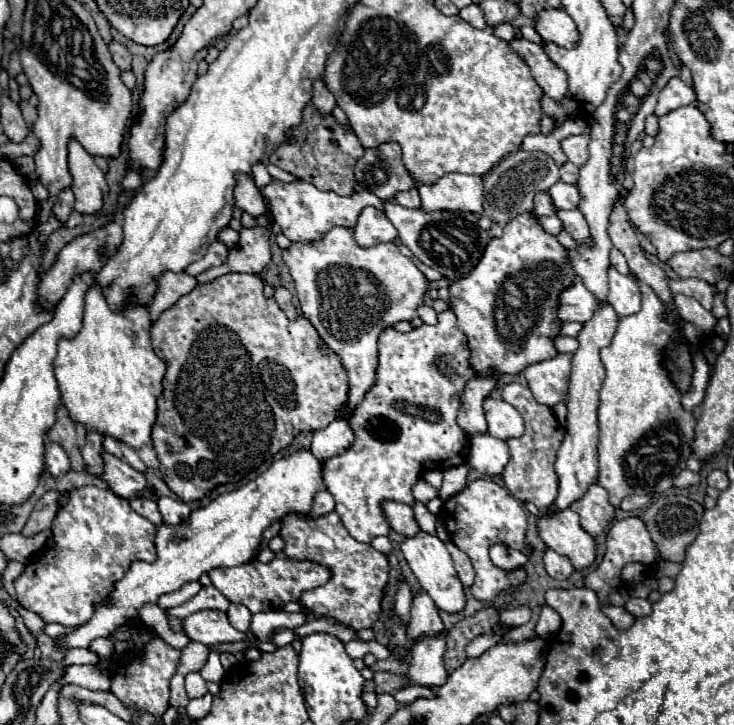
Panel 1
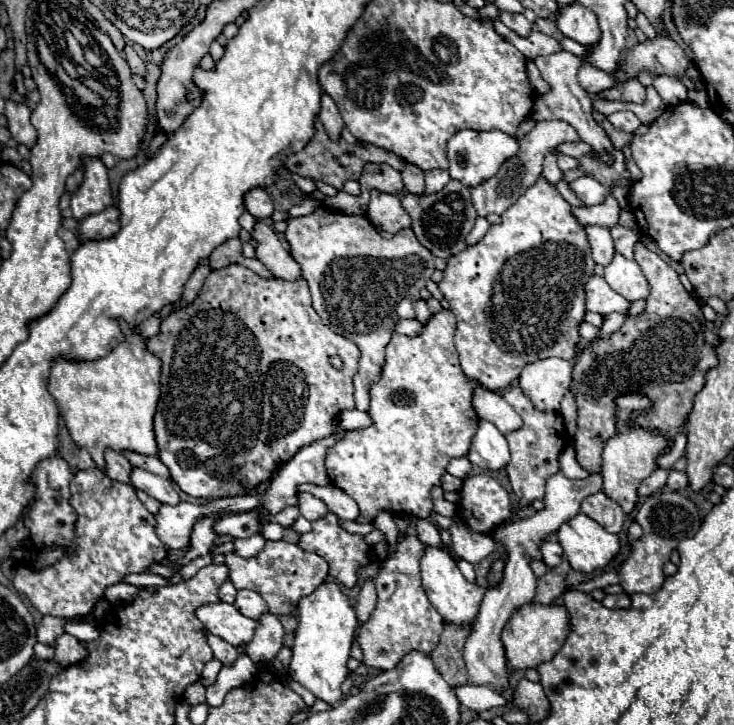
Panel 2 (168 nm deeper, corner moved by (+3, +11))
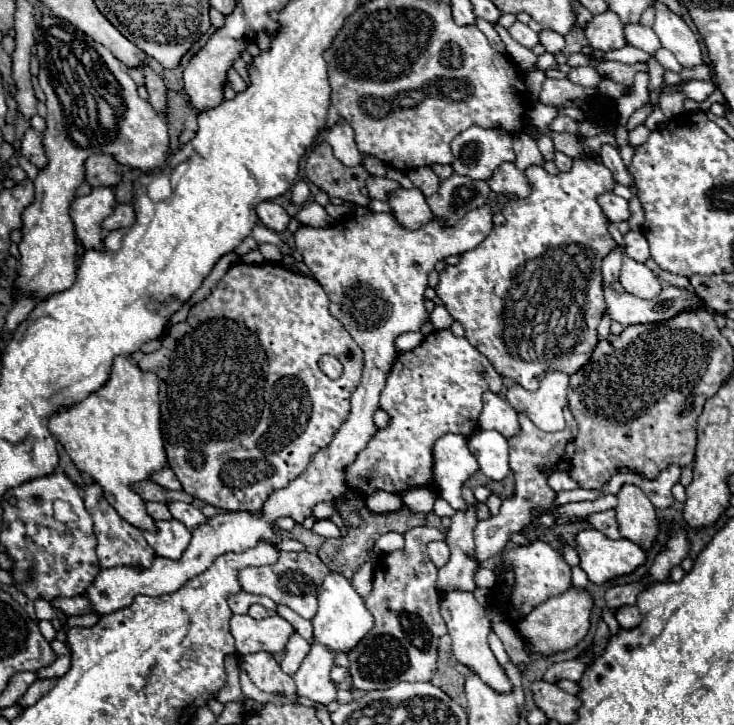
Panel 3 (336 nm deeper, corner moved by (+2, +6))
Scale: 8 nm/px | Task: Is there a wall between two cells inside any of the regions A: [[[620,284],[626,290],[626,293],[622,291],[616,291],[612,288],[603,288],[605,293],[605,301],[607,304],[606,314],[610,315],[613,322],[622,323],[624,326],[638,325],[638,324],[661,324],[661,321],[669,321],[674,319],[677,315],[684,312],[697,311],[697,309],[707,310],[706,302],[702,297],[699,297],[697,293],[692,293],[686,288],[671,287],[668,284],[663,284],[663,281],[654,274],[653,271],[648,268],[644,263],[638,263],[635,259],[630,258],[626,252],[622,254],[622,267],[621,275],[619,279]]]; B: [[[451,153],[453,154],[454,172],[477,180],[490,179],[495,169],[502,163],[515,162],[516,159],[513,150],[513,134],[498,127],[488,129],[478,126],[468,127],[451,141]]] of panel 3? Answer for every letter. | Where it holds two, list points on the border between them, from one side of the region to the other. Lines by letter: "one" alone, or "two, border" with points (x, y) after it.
A: two, border (664, 285), (652, 298), (642, 298), (626, 292)
B: one

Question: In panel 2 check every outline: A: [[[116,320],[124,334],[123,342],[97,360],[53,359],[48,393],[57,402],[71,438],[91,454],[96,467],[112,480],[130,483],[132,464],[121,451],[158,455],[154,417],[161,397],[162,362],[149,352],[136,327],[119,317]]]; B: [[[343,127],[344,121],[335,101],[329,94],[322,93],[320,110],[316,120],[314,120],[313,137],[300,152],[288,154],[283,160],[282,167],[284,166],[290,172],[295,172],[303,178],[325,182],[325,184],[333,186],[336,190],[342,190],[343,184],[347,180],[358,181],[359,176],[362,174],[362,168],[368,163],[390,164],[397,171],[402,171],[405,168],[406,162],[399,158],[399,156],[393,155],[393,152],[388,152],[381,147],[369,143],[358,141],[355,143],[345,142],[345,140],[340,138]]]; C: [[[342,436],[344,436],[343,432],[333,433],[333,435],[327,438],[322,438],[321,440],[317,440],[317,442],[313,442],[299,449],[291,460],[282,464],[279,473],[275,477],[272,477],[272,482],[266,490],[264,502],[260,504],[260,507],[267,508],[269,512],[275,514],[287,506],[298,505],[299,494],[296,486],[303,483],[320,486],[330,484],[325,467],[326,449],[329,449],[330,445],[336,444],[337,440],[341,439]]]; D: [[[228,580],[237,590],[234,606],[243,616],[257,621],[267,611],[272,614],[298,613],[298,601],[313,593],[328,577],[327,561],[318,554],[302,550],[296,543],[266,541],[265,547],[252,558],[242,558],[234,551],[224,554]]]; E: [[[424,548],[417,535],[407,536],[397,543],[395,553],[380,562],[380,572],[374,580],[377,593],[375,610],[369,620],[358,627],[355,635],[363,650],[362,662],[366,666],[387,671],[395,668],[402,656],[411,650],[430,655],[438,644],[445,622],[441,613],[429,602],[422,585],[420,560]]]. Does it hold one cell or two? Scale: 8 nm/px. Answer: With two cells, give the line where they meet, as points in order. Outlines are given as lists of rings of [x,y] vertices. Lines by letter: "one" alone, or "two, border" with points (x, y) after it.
A: two, border (119, 453), (109, 447), (104, 452), (102, 468)
B: two, border (316, 119), (332, 139), (339, 137)
C: one
D: two, border (237, 591), (242, 588), (254, 590), (264, 601), (268, 610)
E: one

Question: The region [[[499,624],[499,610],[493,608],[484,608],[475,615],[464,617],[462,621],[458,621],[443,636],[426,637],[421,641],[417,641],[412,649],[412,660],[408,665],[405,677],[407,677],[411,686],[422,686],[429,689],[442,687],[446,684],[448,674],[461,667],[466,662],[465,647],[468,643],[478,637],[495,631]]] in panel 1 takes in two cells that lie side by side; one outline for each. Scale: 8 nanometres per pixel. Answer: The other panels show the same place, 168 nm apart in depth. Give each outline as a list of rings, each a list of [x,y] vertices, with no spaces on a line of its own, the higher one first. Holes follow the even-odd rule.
[[[484,608],[475,615],[464,617],[458,621],[448,632],[445,632],[444,666],[447,673],[452,673],[466,662],[465,647],[478,637],[495,631],[499,624],[499,610]]]
[[[445,636],[426,637],[412,649],[412,660],[405,677],[411,686],[429,689],[446,684],[448,674],[444,666]]]

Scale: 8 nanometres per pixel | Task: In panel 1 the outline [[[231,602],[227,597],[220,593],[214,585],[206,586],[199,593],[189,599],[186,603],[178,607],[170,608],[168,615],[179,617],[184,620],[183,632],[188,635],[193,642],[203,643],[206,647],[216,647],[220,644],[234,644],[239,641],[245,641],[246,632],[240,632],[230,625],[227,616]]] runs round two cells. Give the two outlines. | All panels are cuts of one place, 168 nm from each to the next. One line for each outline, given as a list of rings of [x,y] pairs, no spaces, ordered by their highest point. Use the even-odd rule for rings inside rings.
[[[214,585],[206,586],[199,593],[189,599],[186,603],[178,605],[178,607],[170,608],[168,615],[185,619],[192,613],[203,611],[204,609],[215,609],[218,611],[227,612],[231,602],[227,597],[220,593]]]
[[[204,609],[185,617],[183,632],[193,642],[203,643],[206,647],[220,644],[234,644],[245,641],[246,632],[240,632],[230,625],[227,612]]]

